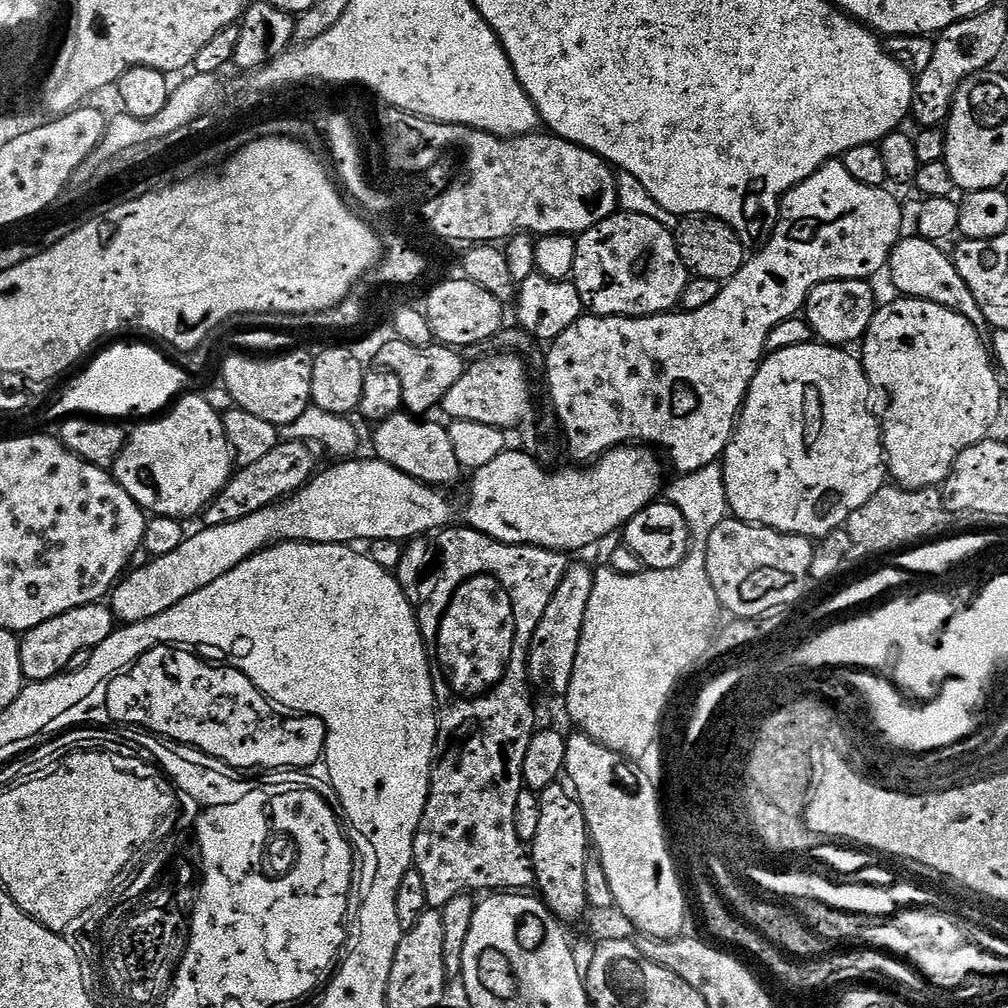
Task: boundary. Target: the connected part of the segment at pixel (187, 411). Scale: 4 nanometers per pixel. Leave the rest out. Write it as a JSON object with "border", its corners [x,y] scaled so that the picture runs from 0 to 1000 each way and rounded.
{"border":[[[201,392],[178,394],[158,415],[139,419],[135,426],[130,426],[123,446],[113,461],[115,477],[133,494],[133,498],[151,512],[169,512],[184,514],[199,509],[208,497],[222,485],[232,467],[232,457],[222,434],[222,419],[219,410],[204,399]]]}

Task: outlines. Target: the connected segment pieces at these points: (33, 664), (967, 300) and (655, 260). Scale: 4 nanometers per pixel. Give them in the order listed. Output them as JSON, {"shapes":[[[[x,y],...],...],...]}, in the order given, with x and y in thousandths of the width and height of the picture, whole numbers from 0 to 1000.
{"shapes":[[[[103,597],[77,601],[65,609],[58,609],[58,613],[50,613],[50,617],[42,617],[42,621],[34,621],[34,625],[19,632],[25,676],[49,675],[61,670],[73,649],[86,643],[96,643],[101,637],[105,637],[105,633],[109,633],[112,626],[111,605]]],[[[905,232],[904,234],[903,236],[901,234],[894,235],[881,257],[879,274],[885,277],[888,286],[892,289],[890,291],[902,297],[923,299],[929,303],[938,304],[939,307],[946,308],[947,311],[953,312],[961,317],[972,330],[979,330],[982,325],[980,317],[977,312],[974,311],[974,306],[970,304],[970,300],[967,299],[966,292],[963,291],[961,284],[958,283],[958,280],[955,279],[954,274],[950,271],[949,264],[945,261],[943,253],[939,249],[937,250],[932,241],[914,236],[910,232]]],[[[612,209],[605,216],[593,220],[593,224],[575,231],[571,239],[569,268],[565,277],[586,313],[630,315],[653,313],[668,309],[674,303],[677,288],[681,288],[685,271],[671,247],[668,227],[653,224],[653,220],[637,216],[637,212]]]]}

